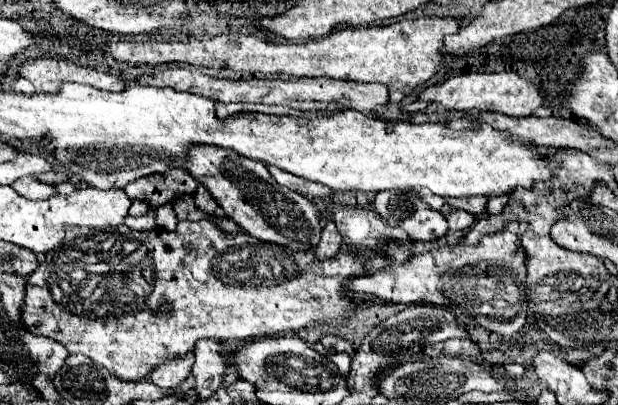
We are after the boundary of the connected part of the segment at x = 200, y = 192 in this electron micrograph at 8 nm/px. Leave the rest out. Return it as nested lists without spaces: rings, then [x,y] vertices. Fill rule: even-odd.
[[[199,182],[198,188],[194,194],[195,204],[199,209],[207,211],[208,213],[214,213],[218,209],[217,202],[213,199],[207,188]]]

